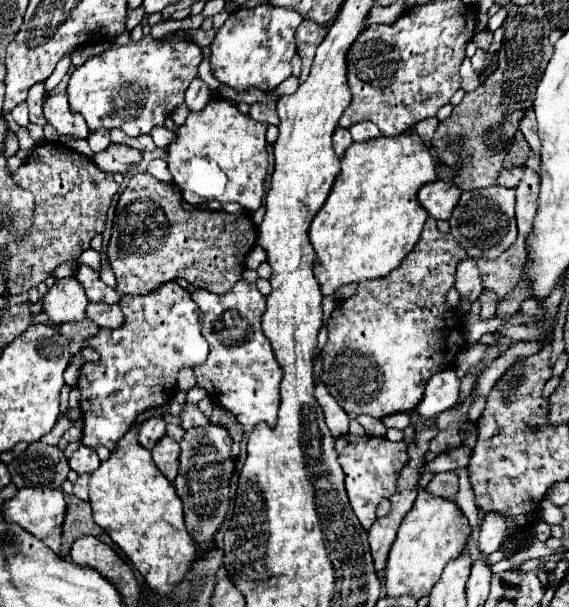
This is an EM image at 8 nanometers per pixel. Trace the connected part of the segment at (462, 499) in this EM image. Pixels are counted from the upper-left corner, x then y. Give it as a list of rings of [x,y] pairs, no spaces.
[[[459,467],[459,469],[455,469],[455,475],[459,477],[459,491],[453,497],[453,503],[459,507],[459,511],[469,521],[469,527],[473,531],[479,525],[479,509],[475,505],[475,495],[473,495],[471,483],[469,483],[469,469]]]

